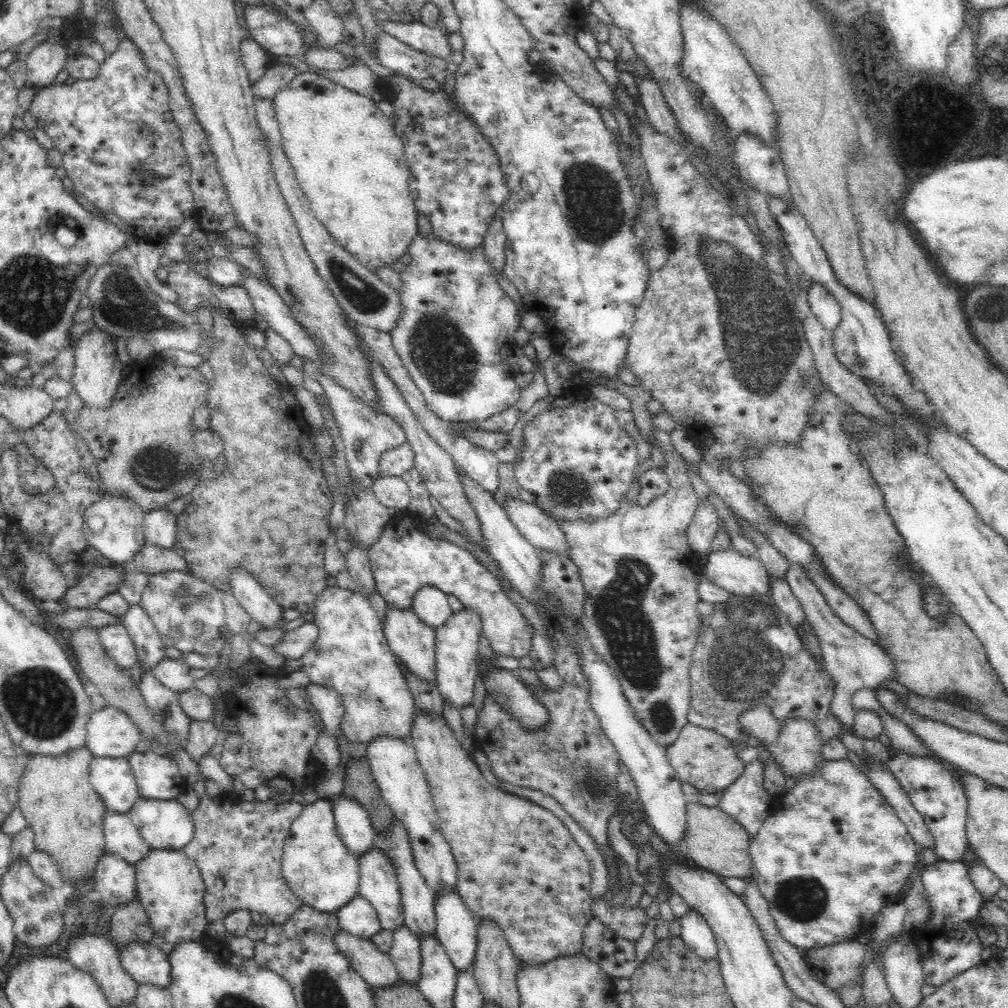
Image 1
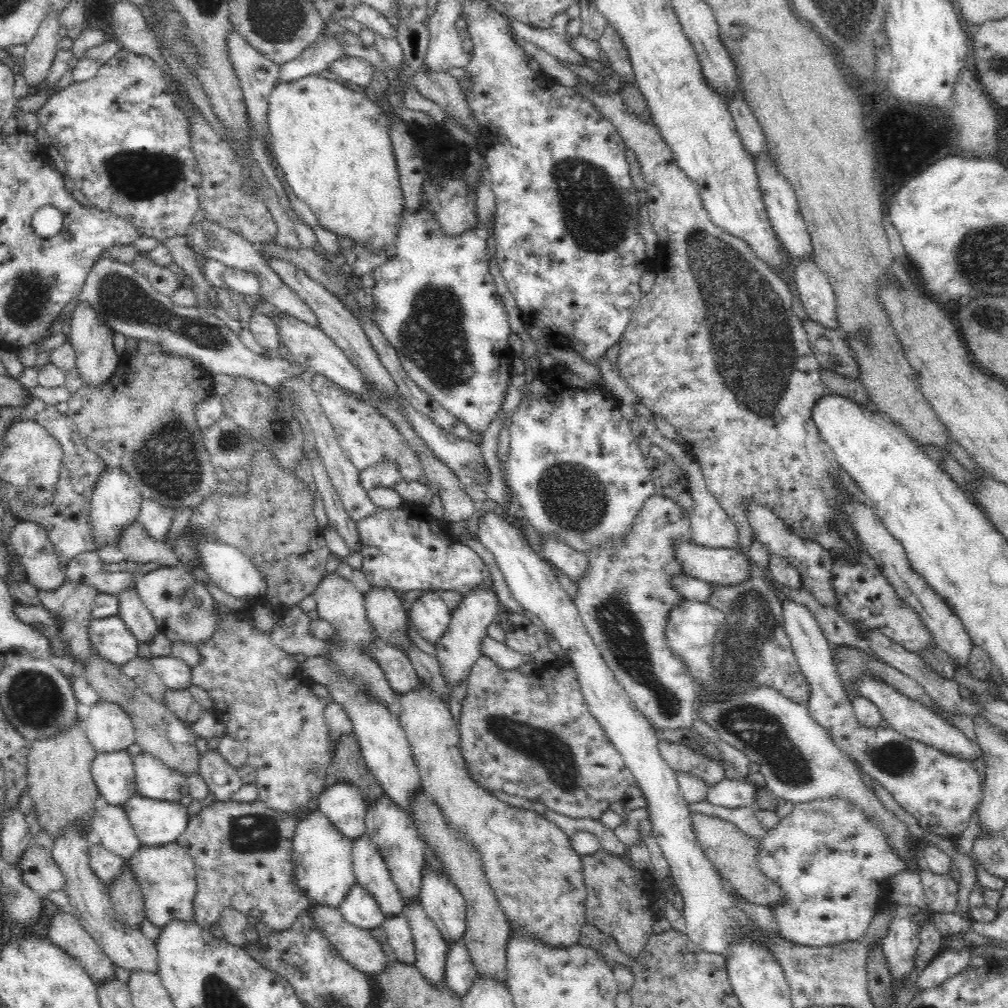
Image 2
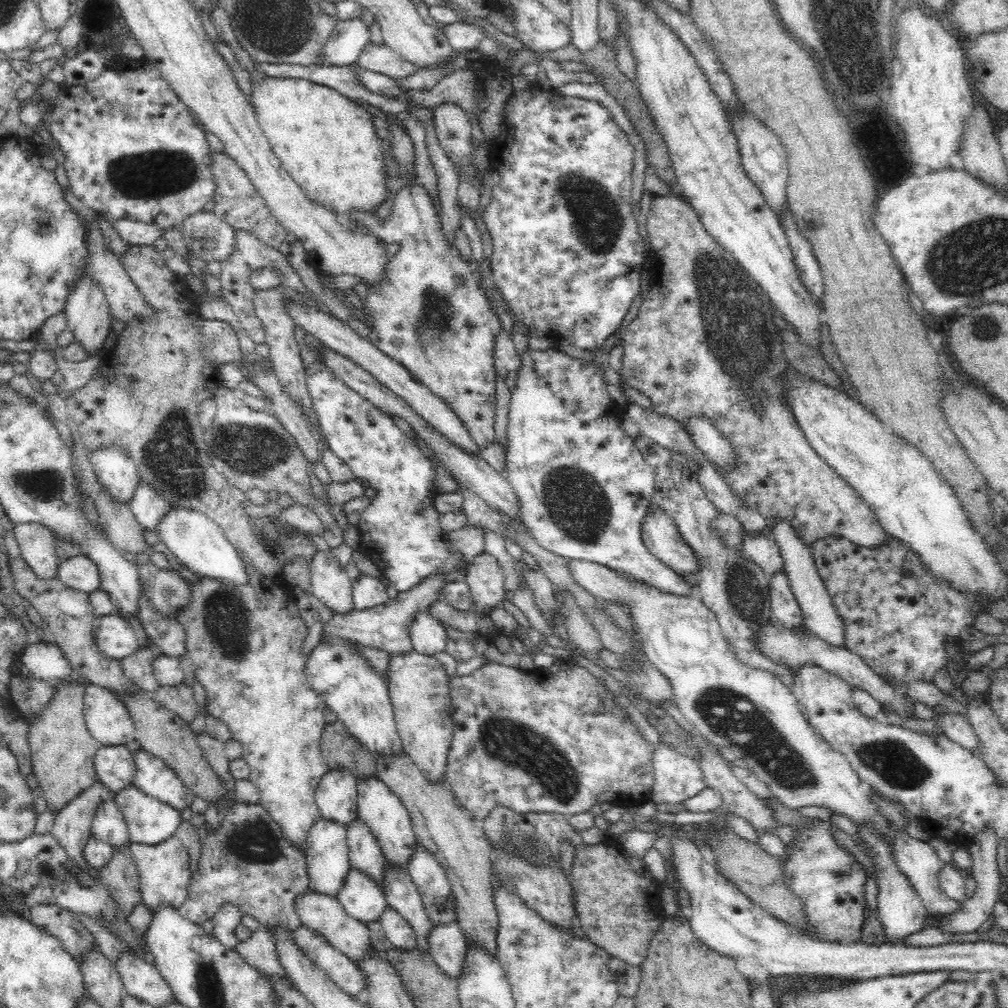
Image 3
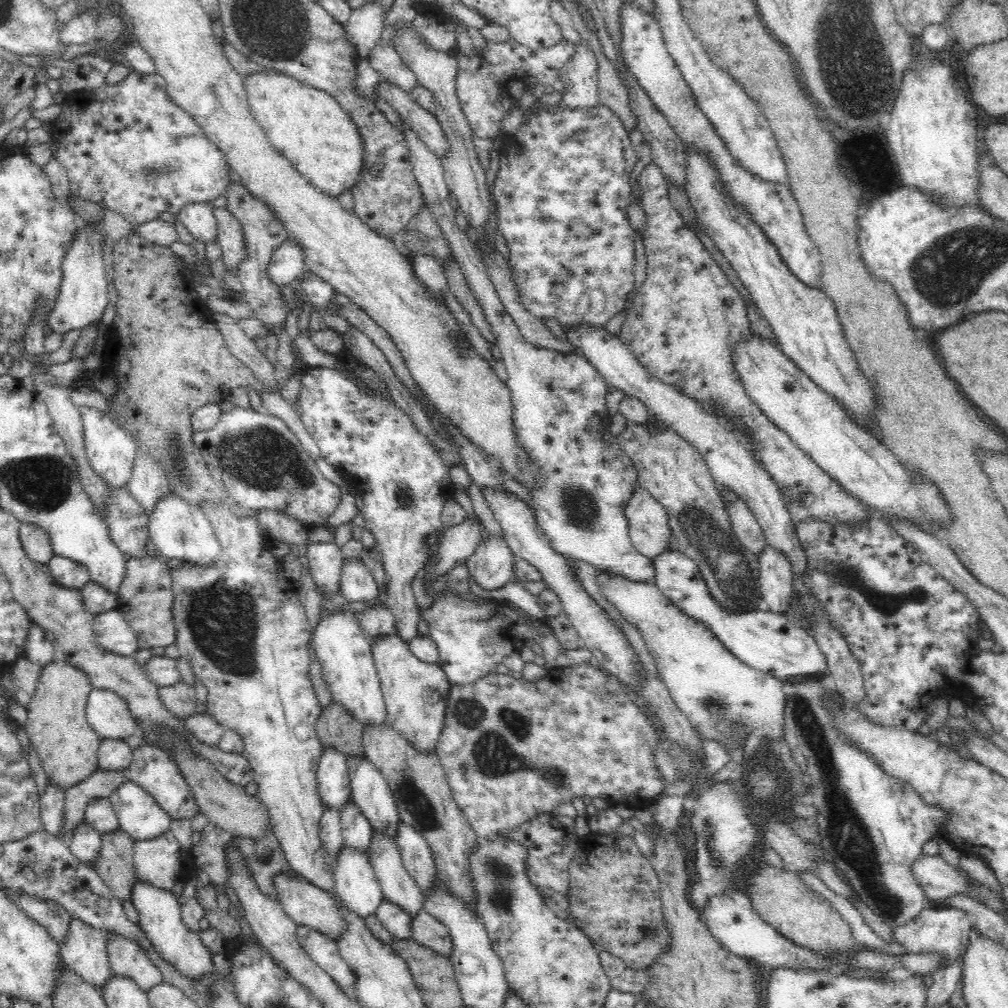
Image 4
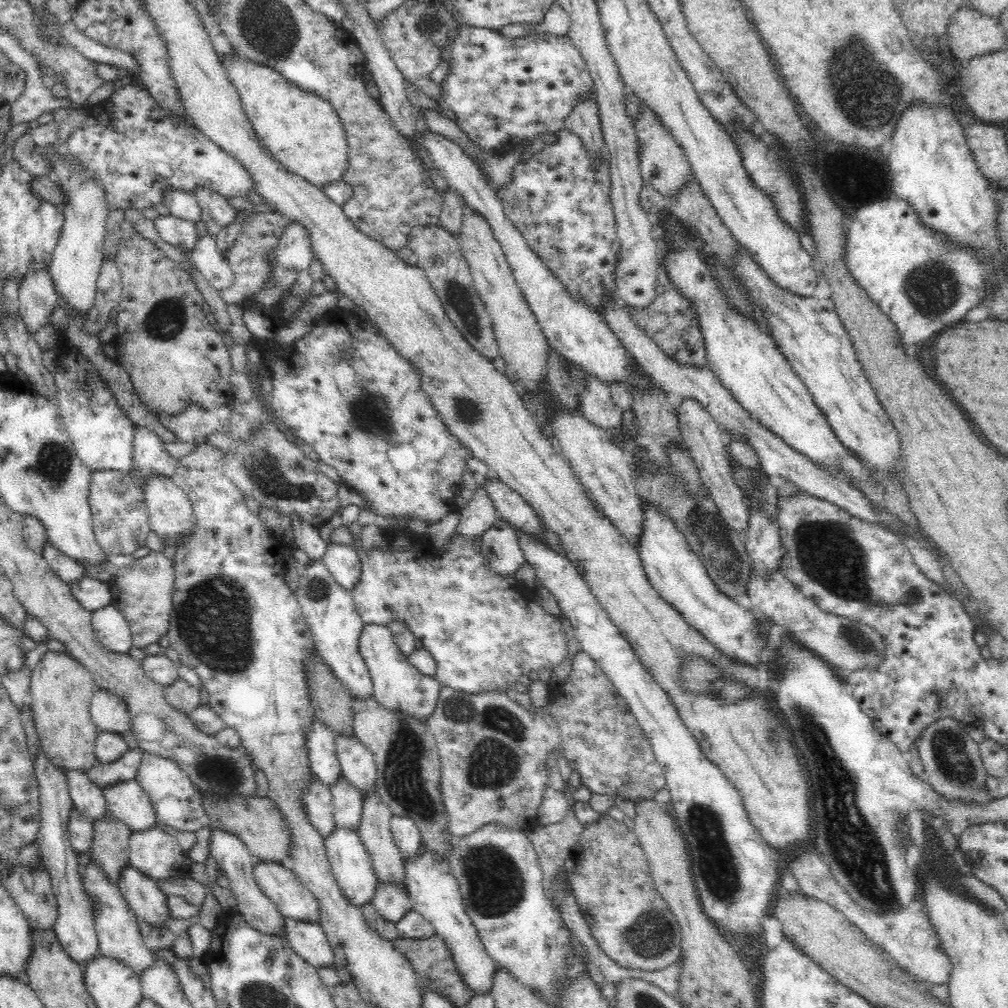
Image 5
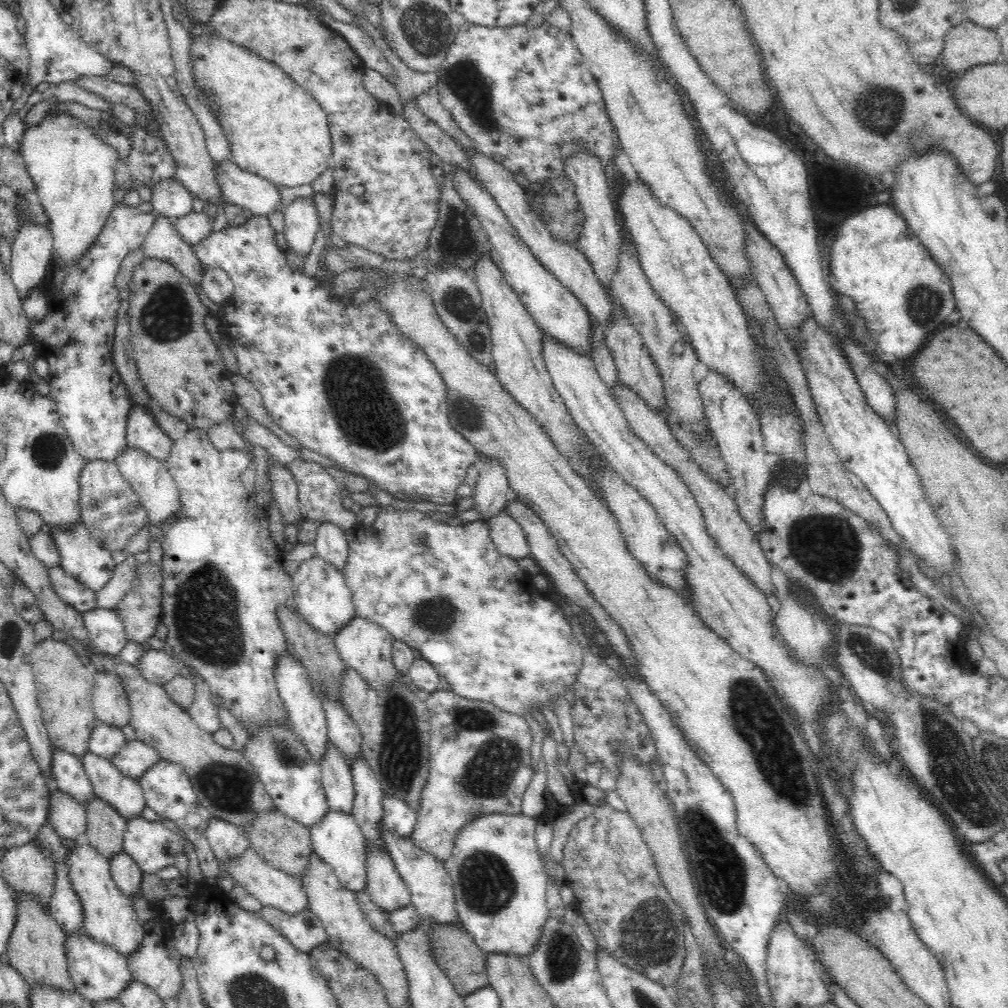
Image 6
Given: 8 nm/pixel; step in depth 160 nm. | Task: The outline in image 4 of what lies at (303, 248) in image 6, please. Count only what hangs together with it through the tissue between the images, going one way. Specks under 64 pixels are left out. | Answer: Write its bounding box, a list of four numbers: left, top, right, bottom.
[268,238,306,286]

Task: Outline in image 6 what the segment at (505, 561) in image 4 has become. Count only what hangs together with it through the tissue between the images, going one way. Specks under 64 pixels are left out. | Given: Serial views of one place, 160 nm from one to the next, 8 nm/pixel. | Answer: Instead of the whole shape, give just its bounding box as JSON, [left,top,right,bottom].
[486,509,530,560]

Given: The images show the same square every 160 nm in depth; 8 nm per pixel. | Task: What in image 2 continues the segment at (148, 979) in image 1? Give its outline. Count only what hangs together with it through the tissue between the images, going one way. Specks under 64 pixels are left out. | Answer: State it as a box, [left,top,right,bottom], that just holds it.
[51,824,158,972]

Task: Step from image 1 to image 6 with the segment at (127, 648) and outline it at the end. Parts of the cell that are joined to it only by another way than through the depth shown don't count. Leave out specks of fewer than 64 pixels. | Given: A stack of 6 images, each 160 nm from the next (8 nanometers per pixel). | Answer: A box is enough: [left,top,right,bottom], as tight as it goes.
[83,608,127,657]

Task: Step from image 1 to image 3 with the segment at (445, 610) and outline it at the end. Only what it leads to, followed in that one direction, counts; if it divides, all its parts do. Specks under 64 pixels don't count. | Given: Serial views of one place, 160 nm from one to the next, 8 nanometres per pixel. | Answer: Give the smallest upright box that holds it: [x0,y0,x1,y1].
[409,610,447,656]

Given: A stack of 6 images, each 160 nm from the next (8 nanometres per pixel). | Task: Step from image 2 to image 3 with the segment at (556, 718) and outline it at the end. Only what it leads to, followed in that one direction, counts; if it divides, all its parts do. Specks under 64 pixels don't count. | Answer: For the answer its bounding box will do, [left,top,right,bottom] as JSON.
[445,660,655,820]

